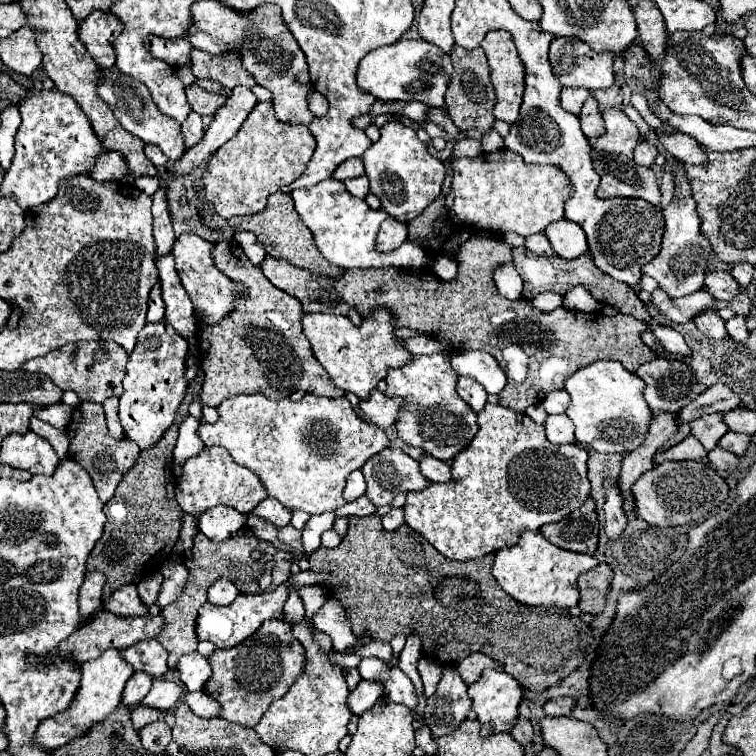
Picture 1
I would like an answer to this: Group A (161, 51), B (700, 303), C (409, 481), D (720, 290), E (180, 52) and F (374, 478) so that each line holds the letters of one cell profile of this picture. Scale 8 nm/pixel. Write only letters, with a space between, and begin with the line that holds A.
A E
B
C F
D

